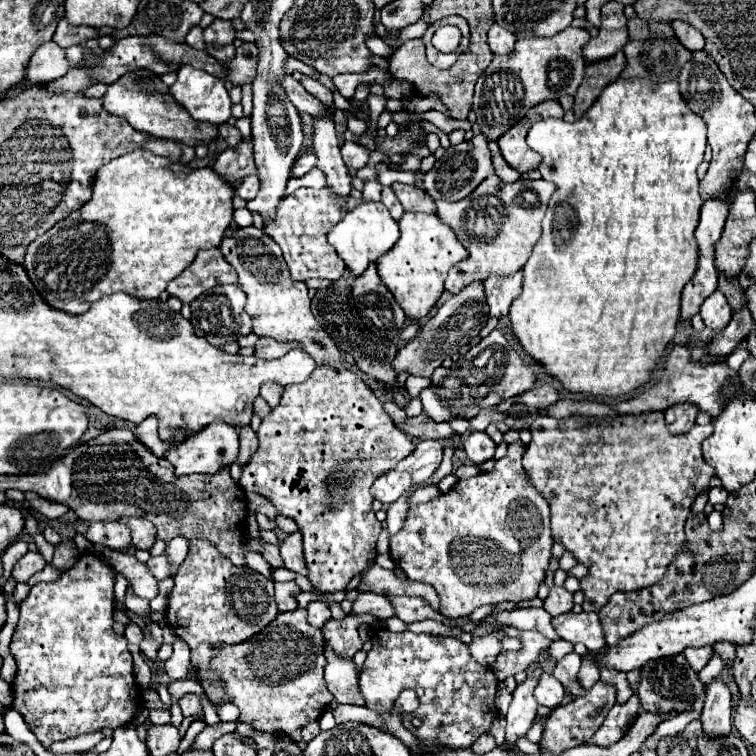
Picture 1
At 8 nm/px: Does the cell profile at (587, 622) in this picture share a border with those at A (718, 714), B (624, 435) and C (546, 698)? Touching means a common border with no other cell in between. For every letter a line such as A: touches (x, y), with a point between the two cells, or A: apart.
A: apart
B: touches (591, 611)
C: apart

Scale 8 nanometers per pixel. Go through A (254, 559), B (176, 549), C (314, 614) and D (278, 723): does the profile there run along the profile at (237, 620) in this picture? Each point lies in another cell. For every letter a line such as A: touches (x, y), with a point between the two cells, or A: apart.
A: touches (260, 573)
B: touches (184, 558)
C: apart
D: touches (234, 644)

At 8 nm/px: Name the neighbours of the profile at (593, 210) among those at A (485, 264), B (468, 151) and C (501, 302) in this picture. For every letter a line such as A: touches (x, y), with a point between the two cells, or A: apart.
A: touches (542, 219)
B: apart
C: touches (519, 293)

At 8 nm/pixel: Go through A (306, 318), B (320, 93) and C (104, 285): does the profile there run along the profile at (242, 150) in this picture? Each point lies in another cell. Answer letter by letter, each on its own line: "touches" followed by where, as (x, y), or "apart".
A: apart
B: apart
C: touches (222, 177)

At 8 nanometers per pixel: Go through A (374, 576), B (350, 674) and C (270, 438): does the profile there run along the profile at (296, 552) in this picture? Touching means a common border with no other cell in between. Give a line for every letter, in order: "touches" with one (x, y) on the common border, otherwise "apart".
A: apart
B: apart
C: touches (303, 553)

